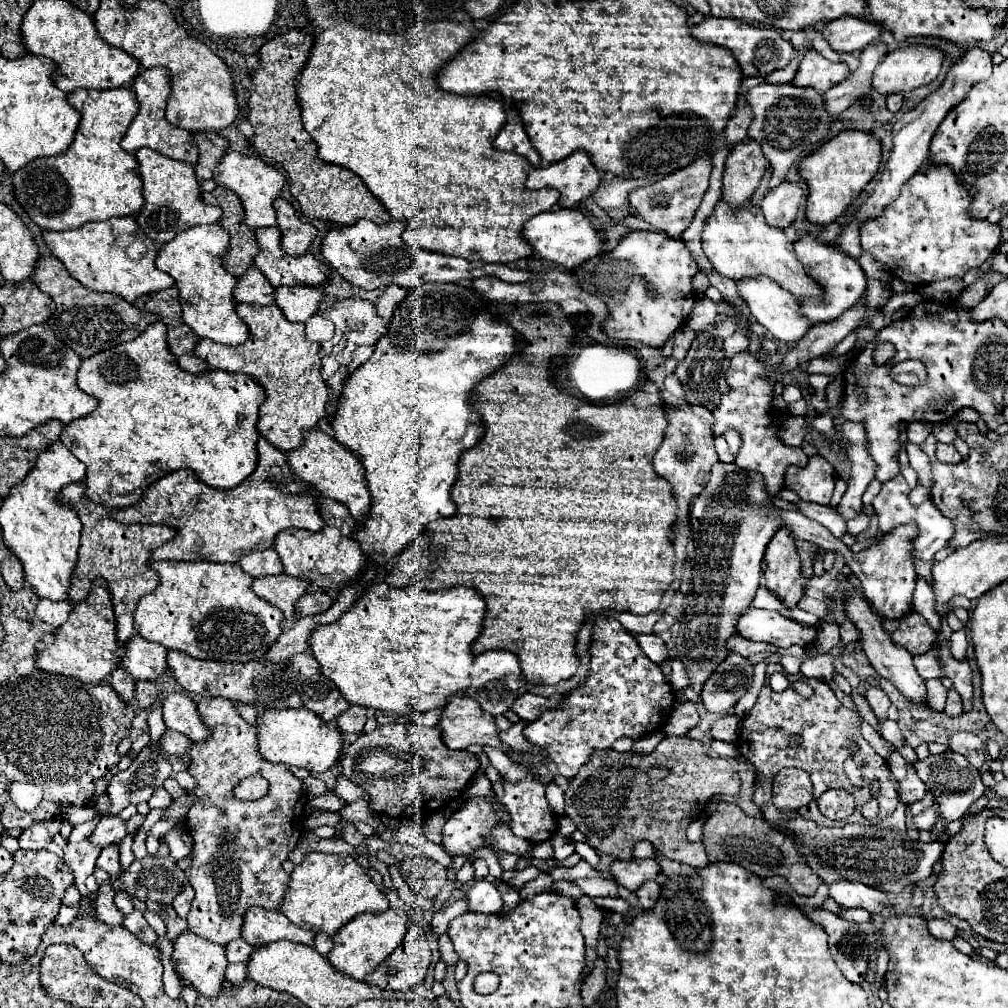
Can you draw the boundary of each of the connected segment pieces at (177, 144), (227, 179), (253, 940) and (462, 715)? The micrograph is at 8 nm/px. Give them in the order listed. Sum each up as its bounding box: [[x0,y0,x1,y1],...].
[[121,67,197,163],[215,151,283,229],[241,907,315,947],[439,693,501,749]]

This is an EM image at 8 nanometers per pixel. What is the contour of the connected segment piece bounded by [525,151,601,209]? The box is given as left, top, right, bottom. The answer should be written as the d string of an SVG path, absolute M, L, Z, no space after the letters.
M575 151L559 163L533 169L527 177L525 187L543 189L551 187L559 191L559 207L575 207L581 199L591 197L601 183L599 171L593 167L585 151Z

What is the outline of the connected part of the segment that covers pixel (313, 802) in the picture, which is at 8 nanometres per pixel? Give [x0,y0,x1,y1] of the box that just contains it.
[307,791,345,811]

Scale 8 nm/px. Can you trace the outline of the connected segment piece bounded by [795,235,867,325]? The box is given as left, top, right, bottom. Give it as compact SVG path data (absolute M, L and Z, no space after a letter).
M803 235L797 243L795 243L795 255L801 261L801 265L805 267L805 273L819 285L825 289L825 299L821 299L821 303L817 303L817 299L799 299L799 307L801 313L809 319L811 325L819 325L819 323L827 323L827 321L835 321L839 319L849 307L853 307L861 295L865 293L865 273L861 271L859 263L849 259L847 255L839 253L837 247L825 245L821 241L817 241L813 235Z

